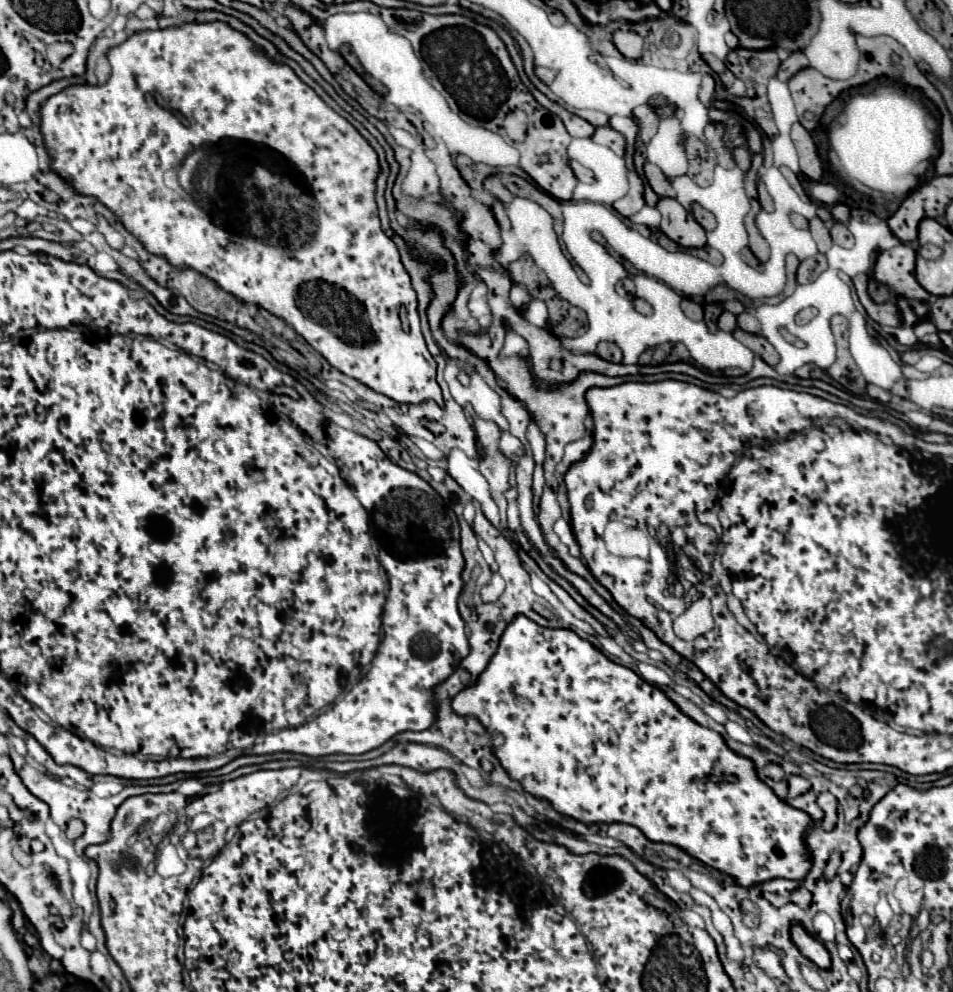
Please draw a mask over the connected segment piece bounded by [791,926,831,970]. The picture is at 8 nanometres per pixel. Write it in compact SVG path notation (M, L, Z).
M793 926L791 928L791 938L795 942L795 946L801 950L801 954L805 958L809 958L817 968L821 970L831 970L831 956L827 952L827 948L815 940L813 936L809 936L803 926Z

